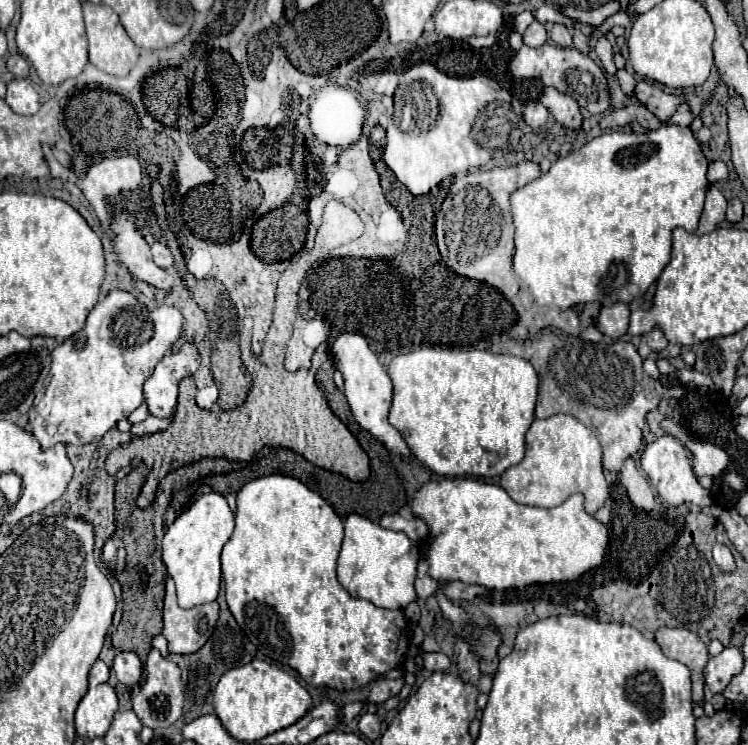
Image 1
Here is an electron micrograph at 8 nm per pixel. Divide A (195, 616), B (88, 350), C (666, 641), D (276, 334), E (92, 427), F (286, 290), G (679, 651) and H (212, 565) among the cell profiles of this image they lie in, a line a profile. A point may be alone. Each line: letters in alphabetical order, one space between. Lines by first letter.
A
B E
C G
D F
H

